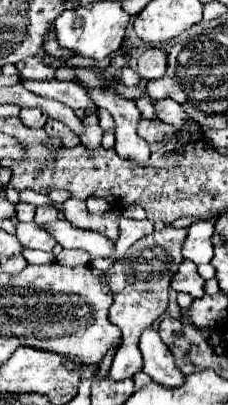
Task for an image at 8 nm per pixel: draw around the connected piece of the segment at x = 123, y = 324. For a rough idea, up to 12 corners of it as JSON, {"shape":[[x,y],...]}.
{"shape":[[186,229],[142,237],[106,275],[124,343],[110,377],[142,371],[138,335],[168,309]]}

